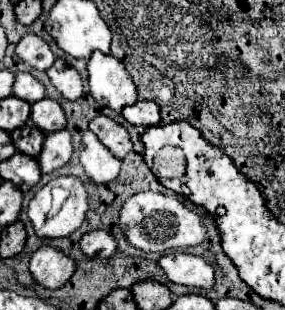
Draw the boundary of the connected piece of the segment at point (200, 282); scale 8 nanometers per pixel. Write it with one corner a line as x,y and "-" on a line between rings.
185,251
163,253
159,265
167,273
167,277
179,285
209,289
215,283
213,267
203,257
195,257

